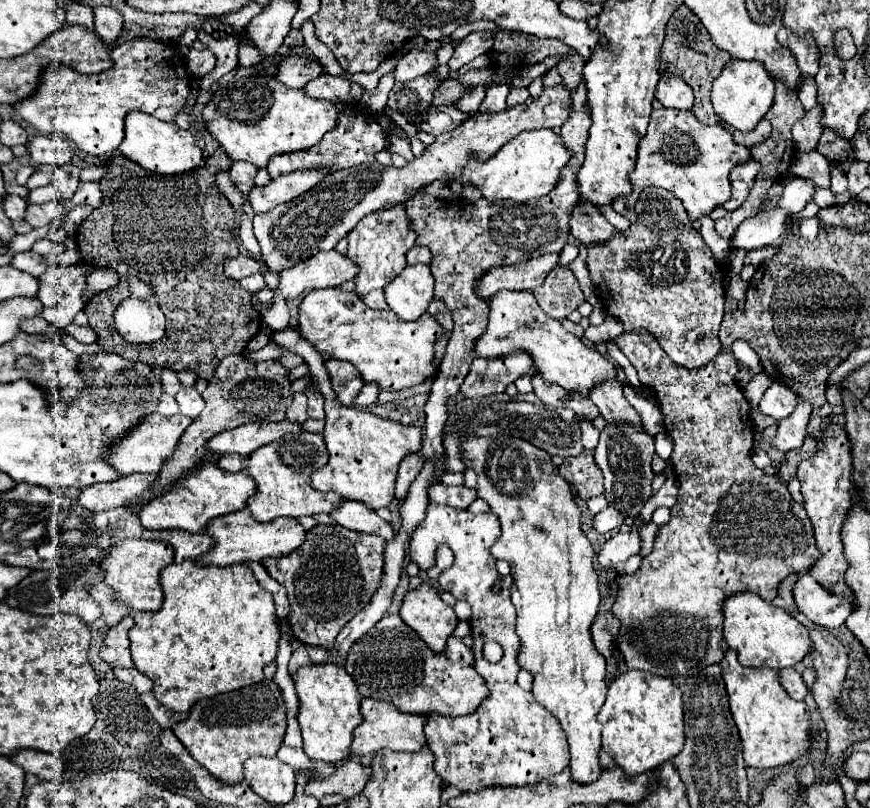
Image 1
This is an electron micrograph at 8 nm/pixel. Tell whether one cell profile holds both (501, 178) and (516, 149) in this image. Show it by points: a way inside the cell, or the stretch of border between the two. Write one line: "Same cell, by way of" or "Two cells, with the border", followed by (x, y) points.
Same cell, by way of (512, 162)

